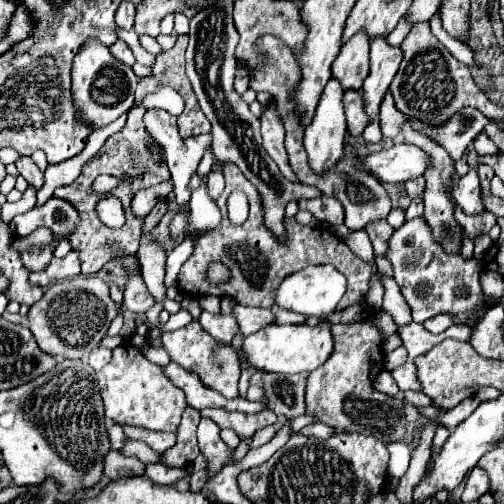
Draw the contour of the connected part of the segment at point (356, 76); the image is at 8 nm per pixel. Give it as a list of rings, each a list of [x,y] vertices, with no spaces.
[[[358,31],[354,39],[342,45],[340,55],[332,63],[332,77],[336,77],[344,89],[360,89],[368,77],[368,53],[370,39],[364,31]]]

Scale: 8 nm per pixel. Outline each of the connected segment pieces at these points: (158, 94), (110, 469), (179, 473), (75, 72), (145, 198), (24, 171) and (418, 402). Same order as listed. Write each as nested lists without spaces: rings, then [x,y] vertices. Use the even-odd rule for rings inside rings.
[[[168,86],[158,87],[154,93],[146,95],[146,97],[138,104],[147,109],[164,109],[174,116],[180,115],[185,107],[182,96]]]
[[[108,451],[104,455],[104,475],[110,475],[110,479],[126,477],[126,475],[144,475],[144,463],[136,457],[126,457],[120,451]]]
[[[146,463],[146,477],[160,485],[172,485],[180,477],[184,477],[184,469],[172,469],[162,463]]]
[[[88,41],[74,57],[72,65],[72,103],[76,109],[76,117],[82,123],[88,123],[94,131],[110,125],[120,115],[128,113],[134,105],[136,83],[138,77],[134,75],[132,67],[114,59],[106,45],[98,41]]]
[[[166,181],[166,183],[160,183],[156,187],[148,187],[148,189],[142,189],[136,193],[134,201],[132,201],[132,211],[134,215],[140,215],[140,217],[146,217],[152,207],[156,205],[156,201],[164,199],[170,191],[172,191],[172,181]]]
[[[20,155],[20,157],[16,159],[16,167],[18,167],[20,175],[22,175],[30,185],[34,185],[36,189],[42,187],[44,175],[42,175],[42,171],[34,165],[34,161],[32,161],[28,155]]]
[[[405,391],[402,392],[401,396],[402,398],[408,400],[415,406],[427,407],[429,406],[429,404],[432,405],[431,399],[425,394],[418,394],[417,392]]]

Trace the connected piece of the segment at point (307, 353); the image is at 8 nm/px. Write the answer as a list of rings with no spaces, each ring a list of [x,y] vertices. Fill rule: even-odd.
[[[320,321],[314,327],[310,327],[306,323],[304,325],[276,325],[276,323],[272,323],[244,339],[244,353],[256,369],[274,371],[274,373],[282,373],[282,375],[314,371],[328,359],[328,355],[332,355],[334,339],[332,339],[330,327],[332,327],[330,321]]]

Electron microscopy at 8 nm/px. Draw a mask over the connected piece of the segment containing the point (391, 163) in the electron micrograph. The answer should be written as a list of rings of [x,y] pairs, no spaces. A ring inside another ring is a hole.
[[[396,143],[360,159],[360,165],[374,173],[380,183],[406,183],[416,179],[432,167],[430,155],[410,143]]]

